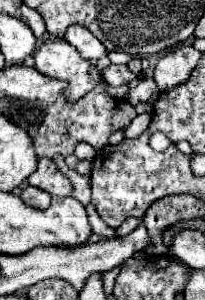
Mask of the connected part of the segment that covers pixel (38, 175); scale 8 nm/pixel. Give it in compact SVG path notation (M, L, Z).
M39 158L37 170L27 178L27 182L35 188L49 192L51 196L69 196L73 190L67 176L57 170L51 158Z

